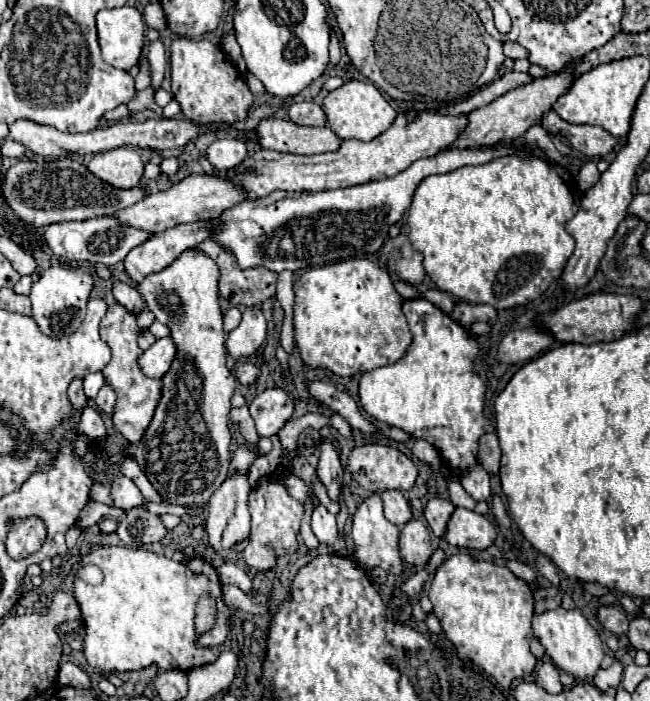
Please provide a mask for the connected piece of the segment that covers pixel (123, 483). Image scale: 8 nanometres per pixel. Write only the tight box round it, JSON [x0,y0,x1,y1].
[109,476,143,510]

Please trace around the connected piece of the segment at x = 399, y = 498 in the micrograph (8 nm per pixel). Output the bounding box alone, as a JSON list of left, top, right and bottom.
[381,490,411,526]

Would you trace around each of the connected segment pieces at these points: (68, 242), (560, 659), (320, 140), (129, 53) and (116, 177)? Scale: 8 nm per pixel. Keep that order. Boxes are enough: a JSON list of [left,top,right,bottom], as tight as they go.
[[45,216,149,266],[533,608,605,680],[257,118,343,154],[97,6,145,70],[87,146,143,188]]

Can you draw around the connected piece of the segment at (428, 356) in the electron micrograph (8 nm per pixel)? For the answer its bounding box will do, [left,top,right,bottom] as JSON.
[359,300,493,476]

